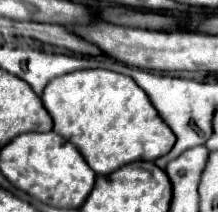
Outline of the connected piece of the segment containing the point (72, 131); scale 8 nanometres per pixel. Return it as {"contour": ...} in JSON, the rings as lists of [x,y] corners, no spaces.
{"contour":[[[112,70],[70,72],[66,76],[54,78],[46,86],[46,90],[42,94],[42,102],[54,120],[54,130],[60,136],[64,136],[66,140],[70,140],[80,150],[80,154],[84,156],[84,160],[96,174],[110,174],[110,172],[118,170],[120,166],[140,160],[140,158],[156,160],[156,158],[168,154],[170,148],[174,146],[174,132],[170,132],[170,128],[166,128],[166,124],[162,122],[158,112],[154,112],[154,106],[150,104],[150,98],[146,96],[146,92],[142,92],[142,88],[138,88],[138,84],[134,84],[134,80],[130,80],[130,76],[124,76],[124,74],[118,74]]]}

